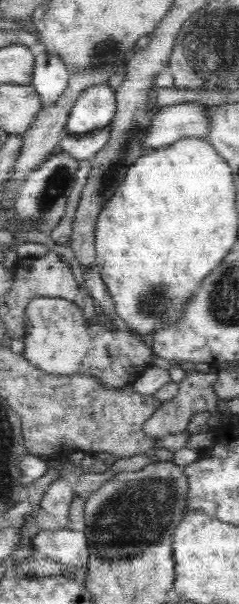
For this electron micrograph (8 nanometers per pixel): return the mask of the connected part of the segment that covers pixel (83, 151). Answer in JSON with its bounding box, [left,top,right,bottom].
[58,125,111,160]

